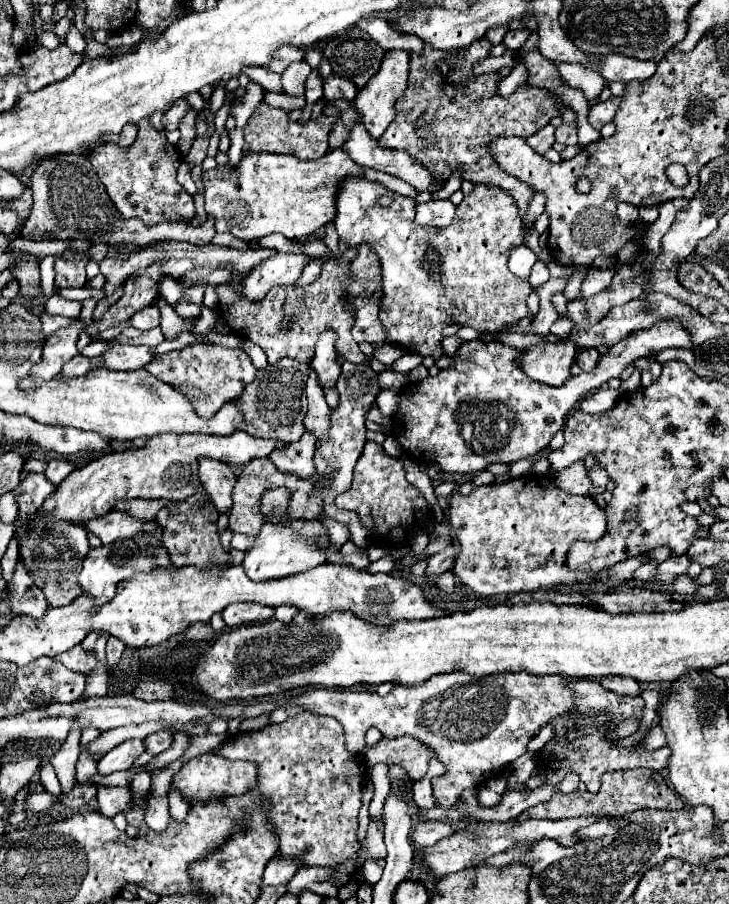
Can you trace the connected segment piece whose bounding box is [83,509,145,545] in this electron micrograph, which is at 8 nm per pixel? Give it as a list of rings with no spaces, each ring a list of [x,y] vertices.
[[[115,509],[107,511],[103,517],[95,517],[83,523],[83,527],[97,535],[103,545],[111,545],[117,539],[131,537],[135,533],[143,533],[145,521],[135,521],[133,517],[127,517],[127,513],[119,513]]]

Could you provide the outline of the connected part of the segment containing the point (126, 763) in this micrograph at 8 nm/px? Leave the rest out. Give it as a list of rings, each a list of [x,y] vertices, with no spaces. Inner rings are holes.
[[[129,739],[115,749],[111,749],[99,763],[97,763],[97,773],[99,775],[111,775],[115,771],[125,771],[131,769],[133,761],[145,751],[143,739]]]

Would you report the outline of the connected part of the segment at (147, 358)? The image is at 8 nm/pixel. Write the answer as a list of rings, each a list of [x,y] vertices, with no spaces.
[[[113,345],[107,353],[103,353],[103,365],[107,369],[117,369],[117,371],[133,371],[139,367],[145,367],[155,359],[153,349],[139,345]]]

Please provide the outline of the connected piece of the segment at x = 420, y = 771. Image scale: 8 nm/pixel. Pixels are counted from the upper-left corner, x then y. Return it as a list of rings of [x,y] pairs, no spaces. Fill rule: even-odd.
[[[399,737],[399,739],[381,739],[377,745],[363,749],[363,759],[369,767],[377,763],[387,765],[401,765],[407,769],[413,781],[419,781],[427,773],[429,759],[435,757],[435,751],[425,747],[421,741],[413,737]]]

